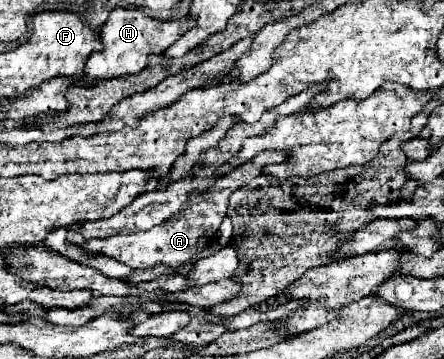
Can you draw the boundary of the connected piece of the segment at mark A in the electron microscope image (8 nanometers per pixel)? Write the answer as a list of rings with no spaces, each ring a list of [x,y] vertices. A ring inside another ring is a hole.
[[[264,151],[257,154],[253,160],[245,162],[243,166],[237,166],[227,176],[217,178],[215,185],[209,188],[205,194],[191,198],[183,206],[183,210],[179,210],[179,214],[173,214],[169,220],[165,220],[163,224],[159,224],[151,230],[117,234],[117,236],[111,236],[111,238],[105,238],[105,240],[85,240],[81,234],[69,234],[67,244],[83,248],[87,256],[105,254],[109,258],[115,258],[117,262],[129,266],[131,270],[149,270],[149,268],[155,268],[159,264],[165,264],[165,266],[169,266],[177,272],[185,264],[191,264],[193,258],[215,238],[219,224],[225,218],[225,210],[227,210],[229,196],[231,196],[233,188],[237,190],[237,188],[245,186],[247,182],[251,182],[251,178],[261,174],[263,166],[281,163],[285,159],[285,152]]]

